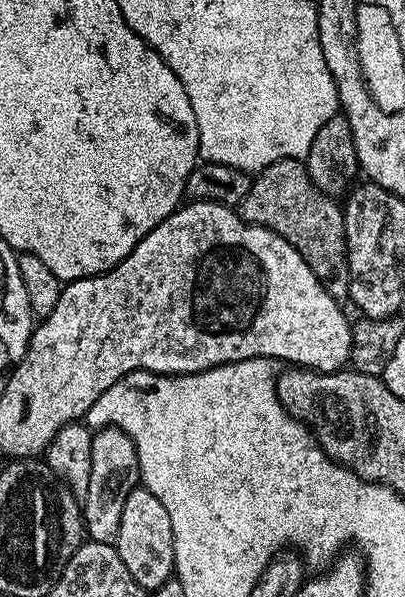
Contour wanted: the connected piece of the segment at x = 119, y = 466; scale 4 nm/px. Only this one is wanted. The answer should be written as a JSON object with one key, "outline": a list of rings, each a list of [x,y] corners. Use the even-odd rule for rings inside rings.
{"outline":[[[103,426],[93,431],[92,480],[86,497],[81,499],[84,534],[92,542],[117,543],[120,532],[120,515],[124,512],[124,500],[139,485],[138,453],[136,444],[115,426]]]}

